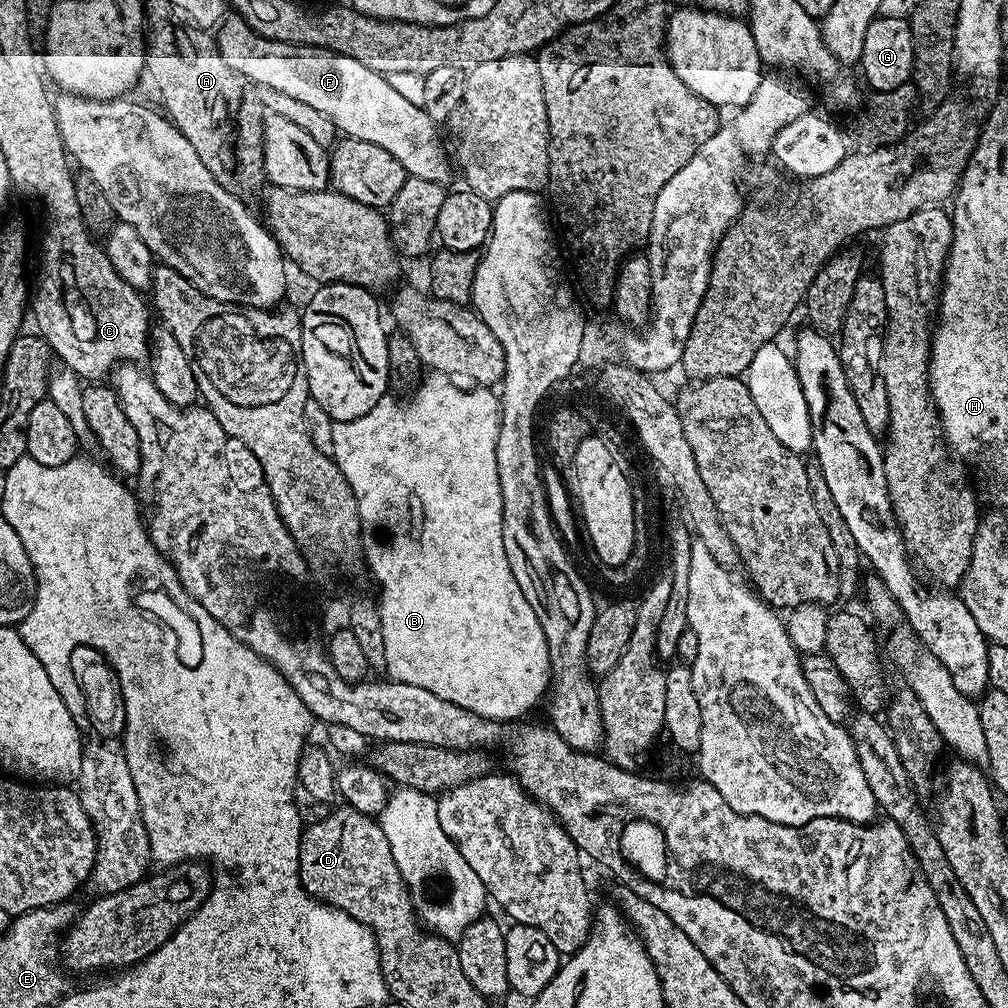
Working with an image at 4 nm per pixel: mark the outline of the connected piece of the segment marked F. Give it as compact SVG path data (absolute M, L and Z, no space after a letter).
M232 14L227 17L219 25L218 31L215 33L216 45L220 48L222 59L225 60L226 66L230 66L230 70L238 70L238 74L242 74L246 78L250 78L261 89L269 88L270 90L278 90L278 94L290 94L290 98L298 98L298 102L306 102L306 106L314 106L314 110L321 111L326 114L336 127L337 133L343 134L345 137L361 140L362 142L374 142L374 146L382 146L382 150L389 151L394 154L394 158L398 158L398 162L402 162L402 166L408 172L409 176L414 178L426 178L430 182L438 182L444 184L448 176L448 160L450 164L450 156L444 153L444 144L440 141L441 129L429 118L426 110L414 102L409 102L402 94L398 94L395 83L389 77L383 76L381 72L370 70L370 66L362 66L362 62L358 62L358 58L350 58L341 52L331 52L328 48L311 48L309 44L287 44L286 42L278 42L271 40L265 36L260 36L253 30L242 17Z

